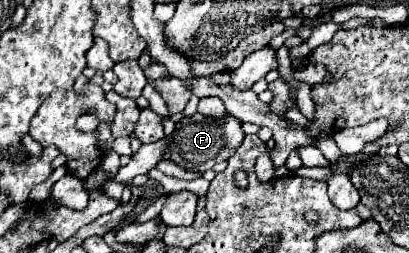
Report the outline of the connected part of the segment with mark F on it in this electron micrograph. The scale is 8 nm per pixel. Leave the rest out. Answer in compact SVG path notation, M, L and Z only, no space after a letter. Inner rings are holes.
M197 112L193 116L185 116L183 120L179 120L175 124L175 130L167 136L167 156L177 166L203 174L207 170L211 170L217 162L231 158L231 154L235 154L235 150L243 142L243 136L245 134L243 134L241 122L237 118L227 116L227 118L215 120L215 118L207 118Z

